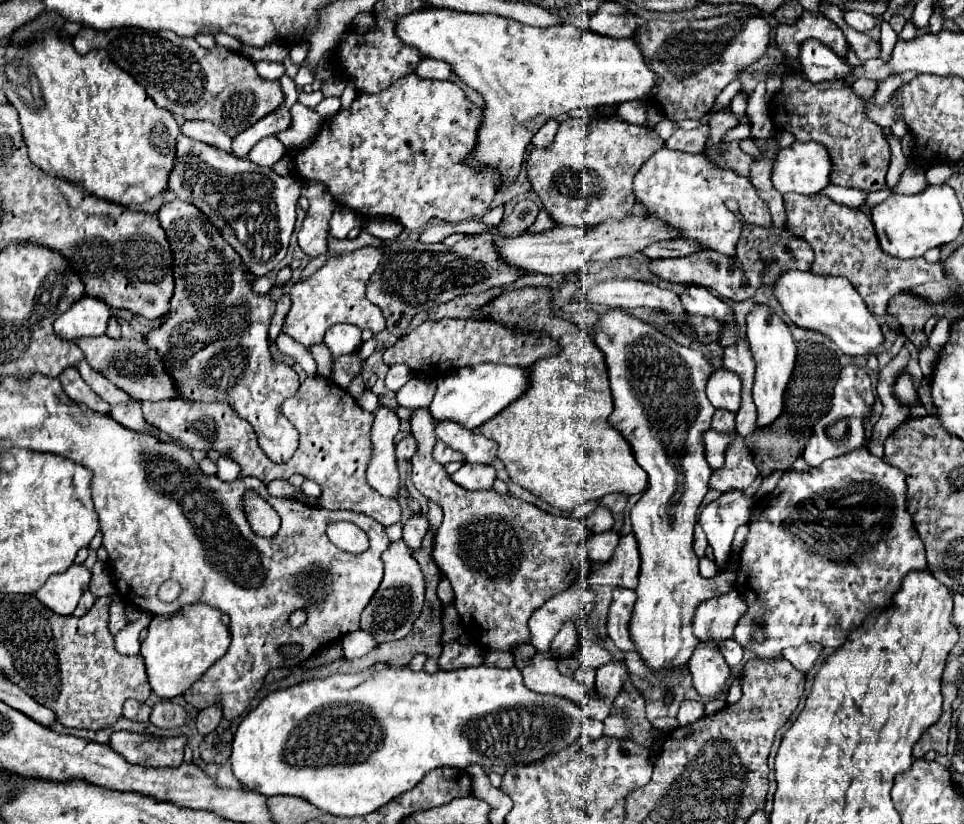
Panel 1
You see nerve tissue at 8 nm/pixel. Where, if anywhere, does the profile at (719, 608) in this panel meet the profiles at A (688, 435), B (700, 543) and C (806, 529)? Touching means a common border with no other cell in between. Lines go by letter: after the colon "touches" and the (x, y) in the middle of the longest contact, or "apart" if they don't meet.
A: touches (700, 604)
B: apart
C: touches (746, 610)

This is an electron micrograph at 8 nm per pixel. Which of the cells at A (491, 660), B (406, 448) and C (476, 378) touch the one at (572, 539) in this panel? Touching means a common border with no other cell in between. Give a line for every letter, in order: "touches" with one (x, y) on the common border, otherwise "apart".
A: touches (498, 650)
B: touches (416, 443)
C: touches (431, 414)

